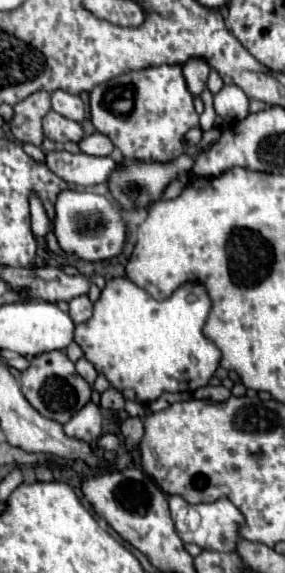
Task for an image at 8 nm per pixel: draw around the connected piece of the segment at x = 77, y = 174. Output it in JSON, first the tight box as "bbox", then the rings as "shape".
{"bbox":[46,150,118,186],"shape":[[[54,150],[46,154],[46,166],[66,180],[68,184],[92,186],[106,182],[110,172],[118,166],[110,156],[88,156],[88,154],[70,154],[66,150]]]}

